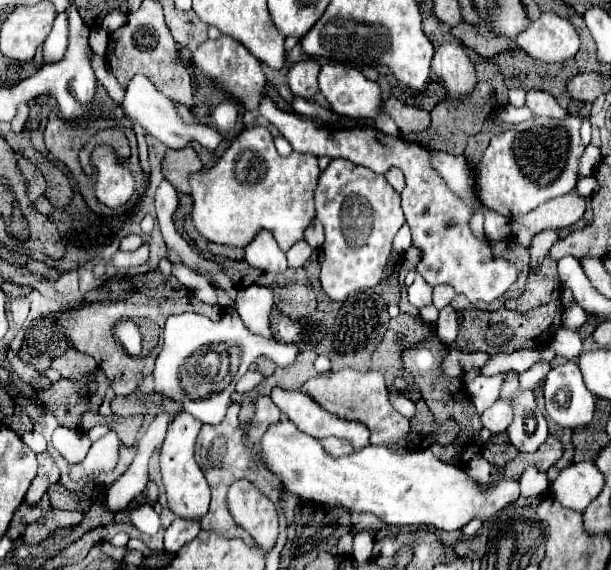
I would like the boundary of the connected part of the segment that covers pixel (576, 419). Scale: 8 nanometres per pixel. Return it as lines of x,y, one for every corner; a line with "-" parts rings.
574,361
550,369
544,381
544,401
550,419
562,427
580,427
594,417
594,397
586,391

